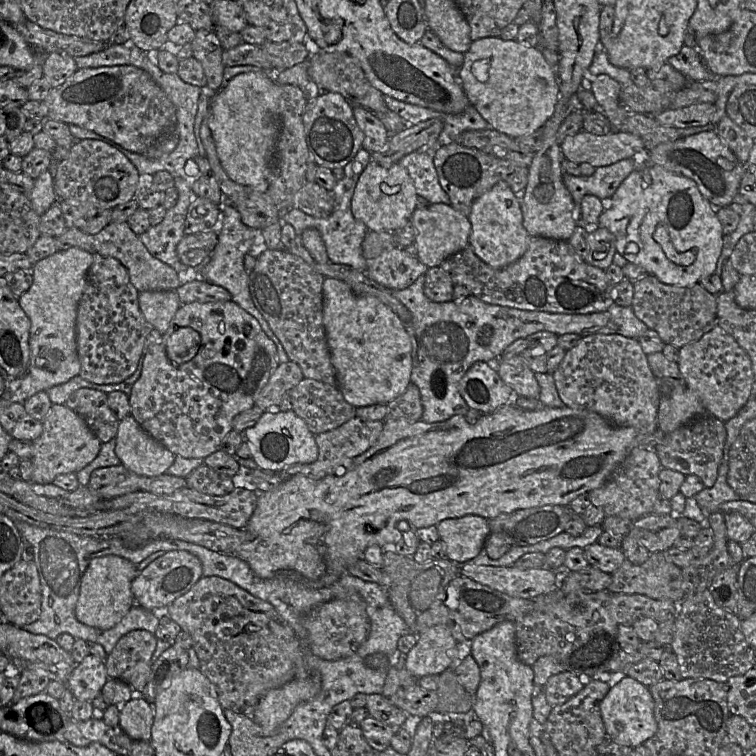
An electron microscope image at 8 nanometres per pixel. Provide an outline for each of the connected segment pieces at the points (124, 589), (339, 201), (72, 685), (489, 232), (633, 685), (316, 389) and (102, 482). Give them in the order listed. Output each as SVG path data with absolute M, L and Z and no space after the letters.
M107 555L92 559L82 577L79 597L75 607L77 620L101 630L112 629L134 605L132 582L139 571L123 557Z
M362 147L354 159L343 168L343 178L338 180L332 189L334 209L330 216L326 218L315 218L296 208L281 211L281 221L292 225L298 236L301 236L302 232L308 228L314 228L320 232L329 257L329 262L348 265L364 273L367 271L368 261L362 255L362 242L369 230L362 221L353 216L351 200L357 181L370 161L370 153Z
M91 653L74 667L66 685L76 700L91 702L108 681L105 664Z
M498 182L477 198L472 204L468 220L471 223L469 245L492 268L505 268L526 252L530 235L523 226L522 211L516 194L506 182Z
M629 676L610 688L600 704L600 712L608 738L619 745L635 748L657 732L654 700L649 687Z
M304 378L298 385L286 392L278 405L280 411L294 411L307 424L309 430L318 435L333 430L356 416L356 409L343 397L337 386Z
M122 463L99 468L91 474L89 487L103 500L111 500L127 493L140 491L142 476L127 469Z

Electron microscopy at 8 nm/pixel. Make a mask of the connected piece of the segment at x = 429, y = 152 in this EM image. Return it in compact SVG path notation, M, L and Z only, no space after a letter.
M421 148L404 156L399 164L410 175L418 196L425 198L430 204L450 205L450 199L439 183L433 163L434 149Z

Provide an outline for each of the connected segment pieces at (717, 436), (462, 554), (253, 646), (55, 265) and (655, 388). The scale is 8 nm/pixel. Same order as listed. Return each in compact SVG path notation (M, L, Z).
M708 413L698 416L666 435L653 446L662 466L686 475L698 476L705 487L712 487L723 457L727 431L725 422Z
M465 515L460 518L451 518L440 521L437 525L440 540L446 547L446 555L453 563L466 563L474 559L483 550L489 536L489 521L477 515Z
M217 576L200 577L193 587L167 606L162 613L176 622L193 640L200 671L213 684L223 709L252 718L254 711L270 690L297 677L308 677L304 665L304 644L293 629L268 602L254 597L234 583Z
M72 247L58 251L34 264L33 283L29 290L18 298L19 305L31 324L29 363L26 372L10 382L1 398L23 403L37 392L47 391L80 375L76 318L78 305L86 286L86 277L93 263L93 254Z
M620 334L584 336L566 351L552 375L565 406L596 412L611 424L633 427L644 436L656 433L661 382L652 373L637 339Z

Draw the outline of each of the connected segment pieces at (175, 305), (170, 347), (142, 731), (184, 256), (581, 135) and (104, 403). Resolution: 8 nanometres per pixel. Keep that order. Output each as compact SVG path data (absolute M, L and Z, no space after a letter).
M176 291L139 293L139 308L147 322L164 335L176 312L183 304Z
M180 327L169 337L166 352L172 362L184 364L197 355L200 347L200 334L193 328Z
M132 698L127 701L122 706L120 704L116 704L116 706L120 707L120 717L119 717L119 727L132 739L140 740L140 741L150 741L151 740L151 732L152 725L154 722L154 708L148 701L144 698Z
M217 230L185 235L177 246L178 258L189 268L196 268L210 256L217 241Z
M580 131L560 144L563 157L573 163L588 163L595 168L609 166L635 154L648 156L639 136L627 132L594 135Z
M80 388L69 396L65 404L85 420L101 442L108 442L116 437L120 421L110 409L106 393Z

